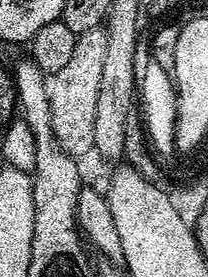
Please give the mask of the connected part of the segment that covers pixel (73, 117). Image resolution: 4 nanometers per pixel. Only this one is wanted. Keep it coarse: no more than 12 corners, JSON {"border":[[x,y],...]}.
{"border":[[106,32],[78,36],[46,81],[58,146],[94,151]]}

